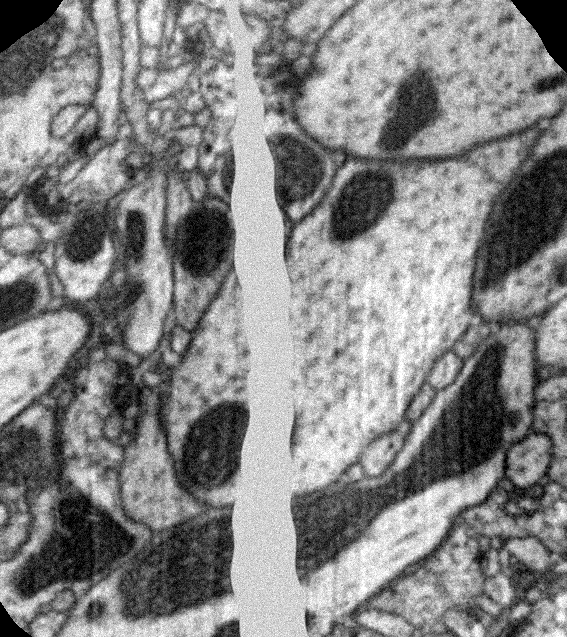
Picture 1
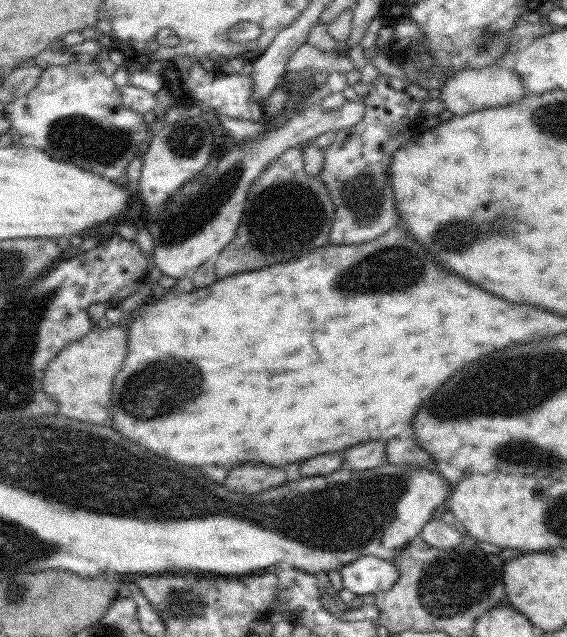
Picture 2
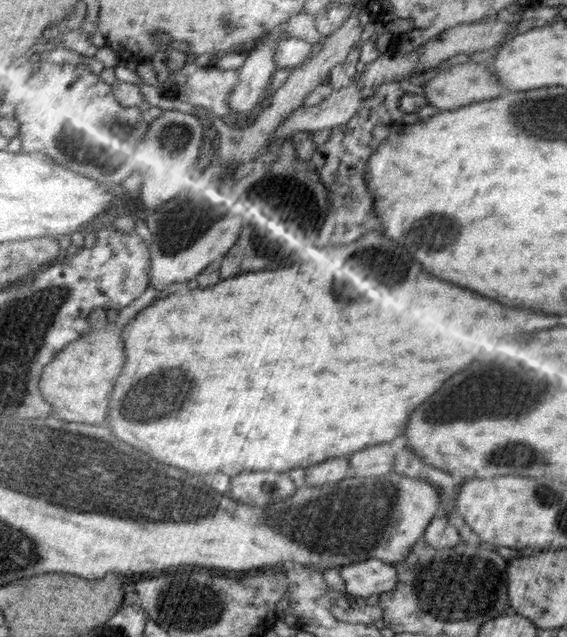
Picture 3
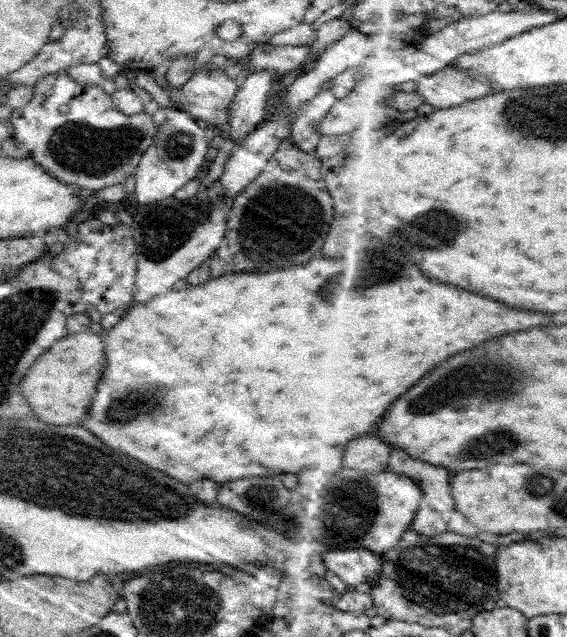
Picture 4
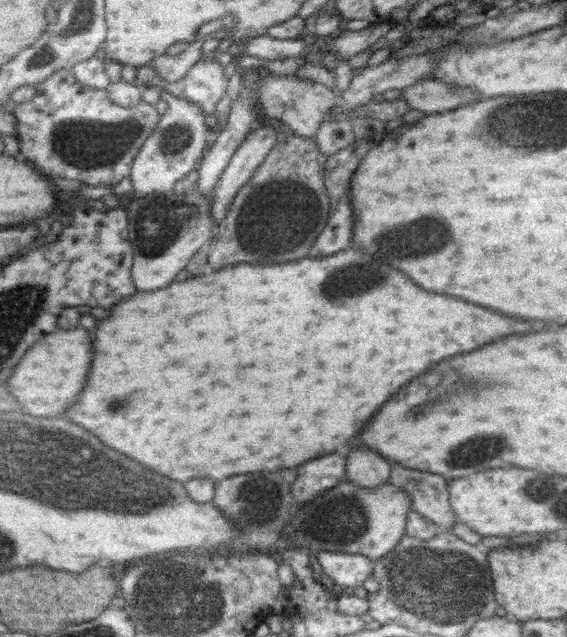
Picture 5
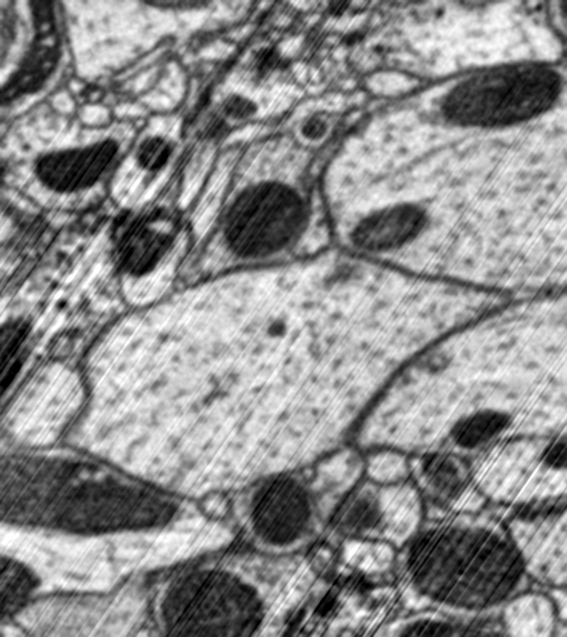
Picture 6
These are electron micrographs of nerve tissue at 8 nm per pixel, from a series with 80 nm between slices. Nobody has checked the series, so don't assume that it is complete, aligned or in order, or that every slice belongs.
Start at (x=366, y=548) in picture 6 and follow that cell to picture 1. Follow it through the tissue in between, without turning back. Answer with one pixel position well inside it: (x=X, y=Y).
(x=528, y=460)

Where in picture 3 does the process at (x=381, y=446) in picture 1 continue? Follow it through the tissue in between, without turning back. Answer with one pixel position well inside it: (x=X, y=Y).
(x=265, y=490)

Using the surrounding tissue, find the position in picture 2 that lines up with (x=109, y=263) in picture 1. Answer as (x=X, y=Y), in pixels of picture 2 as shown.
(x=198, y=175)

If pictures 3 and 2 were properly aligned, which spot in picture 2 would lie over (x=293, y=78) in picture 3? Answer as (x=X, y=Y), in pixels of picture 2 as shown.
(x=300, y=82)

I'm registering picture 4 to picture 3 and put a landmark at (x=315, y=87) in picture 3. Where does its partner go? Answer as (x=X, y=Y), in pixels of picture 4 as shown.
(x=321, y=97)

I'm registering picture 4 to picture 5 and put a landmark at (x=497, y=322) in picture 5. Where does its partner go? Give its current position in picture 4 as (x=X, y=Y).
(x=498, y=316)

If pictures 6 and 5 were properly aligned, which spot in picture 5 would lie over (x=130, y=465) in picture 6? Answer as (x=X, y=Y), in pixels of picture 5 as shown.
(x=113, y=445)

